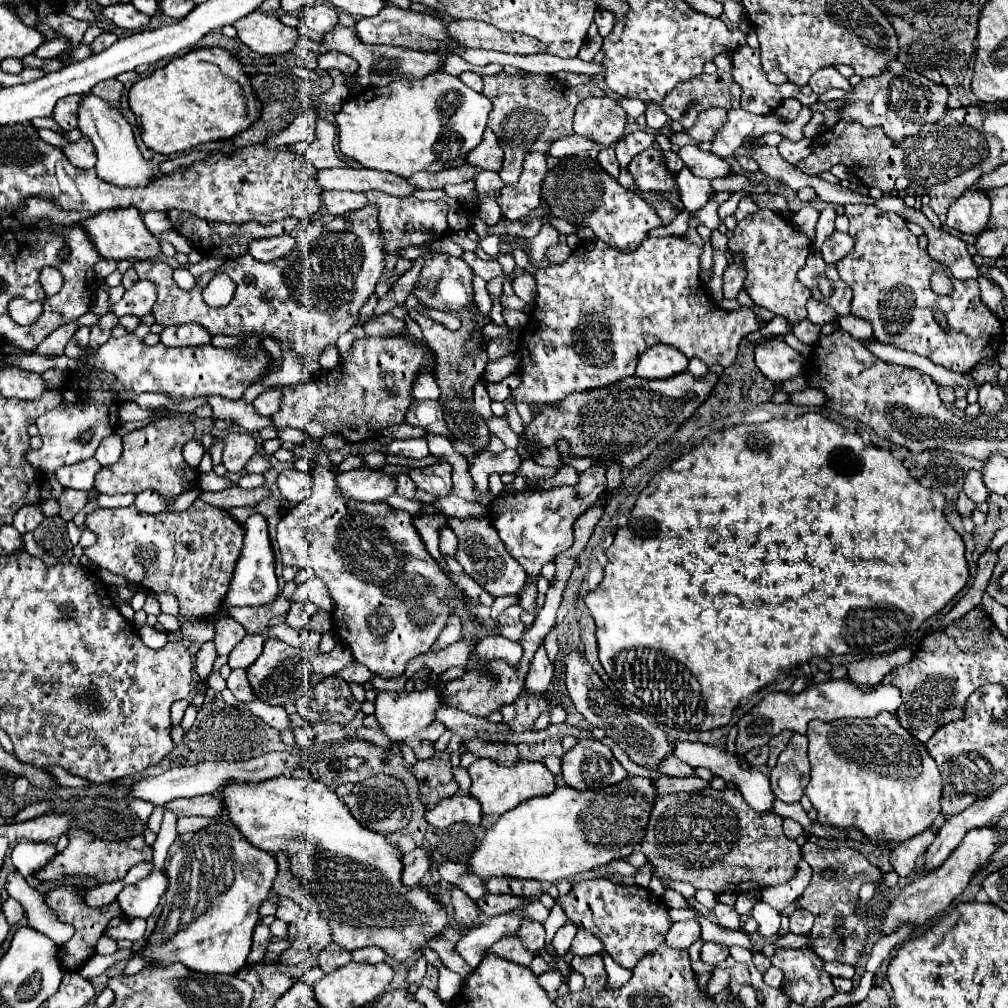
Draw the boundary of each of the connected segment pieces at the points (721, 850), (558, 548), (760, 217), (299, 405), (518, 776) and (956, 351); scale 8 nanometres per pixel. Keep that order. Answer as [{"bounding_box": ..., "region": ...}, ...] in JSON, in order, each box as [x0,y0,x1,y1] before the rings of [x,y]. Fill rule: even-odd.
[{"bounding_box":[640,788,802,894],"region":[[[702,788],[696,792],[680,792],[656,796],[654,808],[648,820],[646,836],[640,842],[640,850],[648,858],[648,862],[656,868],[656,876],[668,876],[672,880],[690,882],[694,888],[710,890],[712,894],[722,892],[752,892],[768,886],[786,884],[794,878],[796,868],[802,860],[800,848],[794,840],[788,840],[782,832],[782,818],[778,824],[776,814],[758,814],[754,808],[742,800],[736,788],[712,790]]]},{"bounding_box":[490,466,606,612],"region":[[[592,466],[584,474],[580,474],[580,482],[576,486],[558,486],[548,492],[510,490],[502,492],[492,500],[490,514],[500,534],[500,540],[504,542],[506,552],[510,552],[510,556],[514,556],[514,560],[518,560],[518,564],[522,564],[522,568],[528,574],[522,592],[518,592],[520,596],[518,604],[524,612],[534,610],[538,594],[534,582],[540,576],[540,568],[546,562],[552,562],[558,554],[562,554],[574,544],[574,522],[578,520],[578,516],[586,512],[586,508],[590,508],[598,500],[598,496],[604,490],[606,490],[606,468]]]},{"bounding_box":[728,210,812,326],"region":[[[758,210],[746,216],[746,220],[736,224],[734,236],[728,240],[732,254],[744,252],[744,266],[748,272],[744,290],[750,294],[754,304],[768,308],[776,316],[784,316],[790,326],[796,326],[806,318],[806,302],[812,296],[812,292],[796,278],[796,272],[804,266],[806,250],[810,252],[810,246],[812,240],[804,232],[772,210]]]},{"bounding_box":[270,336,434,442],"region":[[[412,336],[354,340],[350,354],[312,384],[282,386],[282,408],[270,422],[276,430],[302,430],[310,442],[320,442],[328,434],[344,436],[348,442],[364,442],[384,428],[404,424],[406,410],[414,400],[410,390],[422,368],[434,368],[434,354]]]},{"bounding_box":[468,758,556,816],"region":[[[480,758],[468,766],[468,774],[472,778],[470,796],[474,796],[482,804],[484,814],[494,814],[494,816],[500,816],[500,814],[516,808],[520,802],[530,800],[534,796],[552,794],[556,788],[556,778],[540,762],[522,762],[520,760],[512,768],[500,768],[496,762]]]},{"bounding_box":[838,204,1004,374],"region":[[[848,204],[848,206],[844,206],[844,208],[846,208],[846,216],[848,216],[848,220],[850,220],[850,230],[848,230],[848,234],[854,238],[856,246],[854,246],[854,250],[852,250],[844,260],[838,262],[838,274],[840,274],[840,278],[842,278],[842,280],[852,288],[852,292],[854,292],[854,298],[852,298],[852,316],[862,318],[862,320],[868,320],[868,322],[872,324],[872,328],[874,328],[874,336],[876,336],[878,342],[882,342],[882,344],[894,344],[894,346],[898,346],[898,348],[902,348],[902,350],[916,352],[916,354],[920,354],[920,356],[930,358],[934,364],[940,364],[940,366],[944,366],[944,368],[948,368],[948,370],[952,370],[952,372],[962,372],[962,374],[964,374],[964,372],[970,372],[982,358],[992,358],[992,356],[998,352],[998,346],[1000,346],[1002,336],[1004,336],[1004,328],[1002,328],[1002,322],[982,304],[982,300],[980,300],[980,288],[978,288],[978,282],[976,282],[976,280],[956,280],[956,288],[954,288],[954,294],[952,294],[952,296],[938,296],[938,294],[934,294],[934,292],[930,290],[930,276],[932,276],[938,268],[944,268],[944,266],[938,264],[938,262],[934,262],[934,260],[928,256],[926,250],[920,250],[920,248],[918,248],[916,236],[906,228],[906,222],[904,222],[898,214],[894,214],[894,212],[882,212],[878,206],[866,206],[866,204]],[[934,310],[942,310],[942,312],[946,314],[948,326],[950,326],[948,332],[942,330],[942,328],[938,326],[938,322],[934,320]]]}]

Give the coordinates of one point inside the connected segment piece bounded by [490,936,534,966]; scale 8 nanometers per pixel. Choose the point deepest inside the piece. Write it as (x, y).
(510, 948)

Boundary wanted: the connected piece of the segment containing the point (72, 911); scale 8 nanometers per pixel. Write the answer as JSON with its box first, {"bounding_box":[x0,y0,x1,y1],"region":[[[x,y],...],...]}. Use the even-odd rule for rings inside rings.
{"bounding_box":[46,886,122,972],"region":[[[60,886],[60,888],[54,888],[52,892],[46,894],[46,904],[48,904],[48,908],[58,916],[58,920],[62,920],[62,922],[74,926],[74,936],[72,936],[66,944],[60,946],[60,954],[58,954],[62,968],[68,970],[68,972],[80,970],[82,964],[96,952],[96,942],[98,942],[98,938],[102,936],[102,932],[106,930],[108,920],[114,918],[114,916],[122,916],[122,910],[116,902],[110,904],[110,908],[106,908],[106,910],[100,910],[100,908],[98,908],[98,910],[90,910],[90,908],[82,902],[82,898],[80,898],[76,886]]]}

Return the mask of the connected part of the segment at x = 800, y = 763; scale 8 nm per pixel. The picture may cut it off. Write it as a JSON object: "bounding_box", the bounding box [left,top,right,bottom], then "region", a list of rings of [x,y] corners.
{"bounding_box":[770,734,810,802],"region":[[[794,734],[788,748],[778,756],[776,768],[770,772],[770,784],[778,800],[798,802],[810,782],[810,762],[806,758],[808,738]]]}

